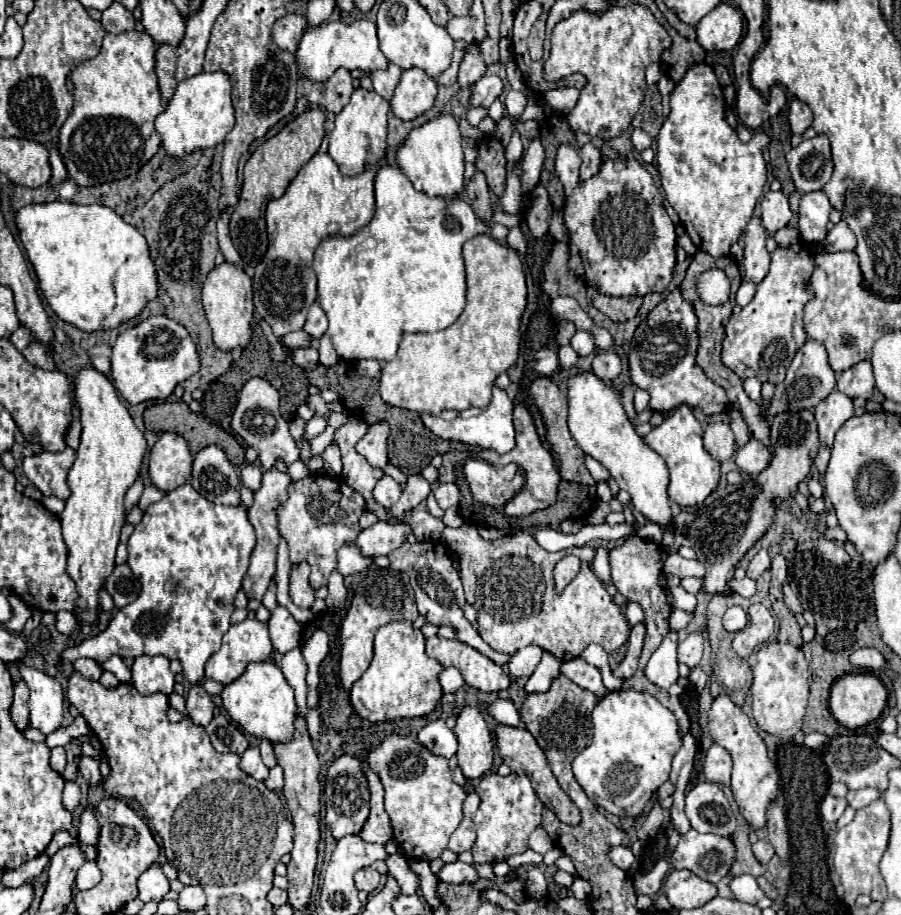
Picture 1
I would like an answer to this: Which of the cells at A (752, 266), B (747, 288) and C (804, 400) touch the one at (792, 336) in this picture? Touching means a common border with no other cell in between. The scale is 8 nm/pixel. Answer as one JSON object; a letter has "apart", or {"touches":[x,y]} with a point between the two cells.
{"A":{"touches":[768,270]},"B":{"touches":[753,297]},"C":{"touches":[790,363]}}

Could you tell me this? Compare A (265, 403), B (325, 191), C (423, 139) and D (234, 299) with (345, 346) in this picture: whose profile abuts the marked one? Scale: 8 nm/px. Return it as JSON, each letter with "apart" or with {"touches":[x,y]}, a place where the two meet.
{"A":"apart","B":{"touches":[344,235]},"C":{"touches":[422,191]},"D":"apart"}

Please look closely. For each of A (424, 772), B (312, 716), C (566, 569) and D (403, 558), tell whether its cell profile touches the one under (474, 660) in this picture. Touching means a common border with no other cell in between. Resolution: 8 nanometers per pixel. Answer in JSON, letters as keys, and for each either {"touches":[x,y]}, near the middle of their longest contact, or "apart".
{"A":"apart","B":"apart","C":"apart","D":{"touches":[480,652]}}

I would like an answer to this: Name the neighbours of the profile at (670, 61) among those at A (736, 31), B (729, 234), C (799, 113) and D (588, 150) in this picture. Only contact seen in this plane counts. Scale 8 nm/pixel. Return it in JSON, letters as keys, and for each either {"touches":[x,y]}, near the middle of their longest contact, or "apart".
{"A":{"touches":[701,46]},"B":{"touches":[687,70]},"C":"apart","D":"apart"}

